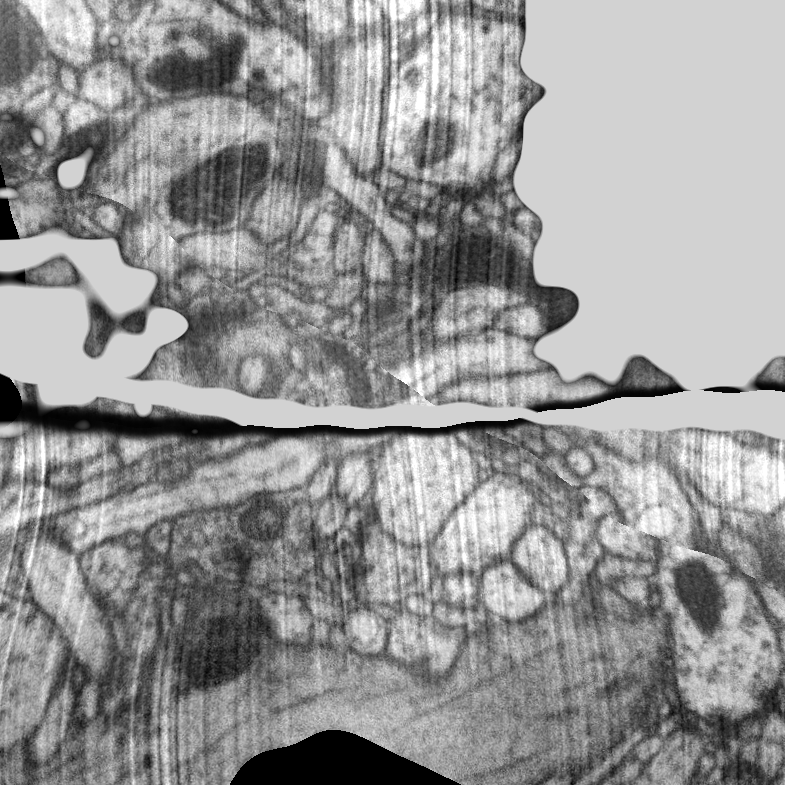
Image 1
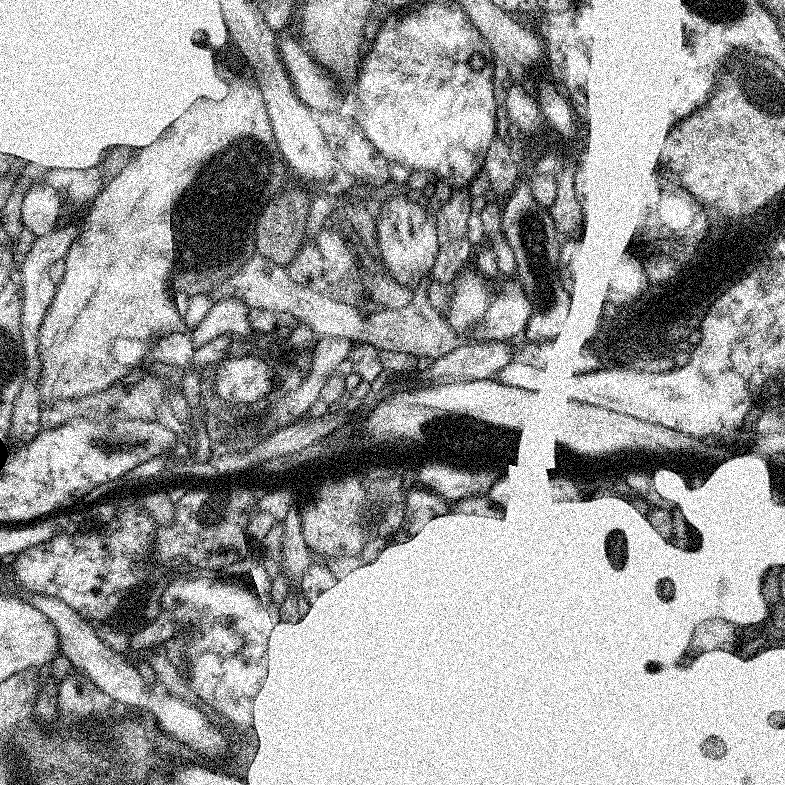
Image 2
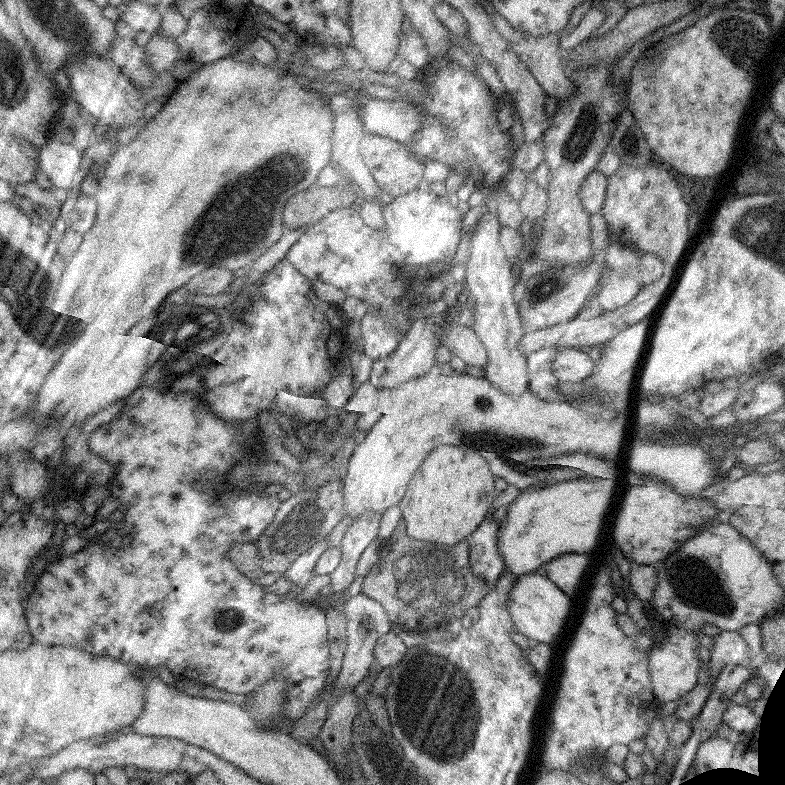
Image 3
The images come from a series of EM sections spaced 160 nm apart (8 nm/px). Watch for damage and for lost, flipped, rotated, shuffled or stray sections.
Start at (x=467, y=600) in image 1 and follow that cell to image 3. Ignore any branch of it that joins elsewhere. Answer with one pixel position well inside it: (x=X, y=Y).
(x=485, y=554)

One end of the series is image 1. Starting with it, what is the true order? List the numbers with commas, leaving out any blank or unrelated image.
1, 2, 3

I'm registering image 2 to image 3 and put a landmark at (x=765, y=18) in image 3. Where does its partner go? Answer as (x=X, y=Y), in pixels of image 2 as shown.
(x=776, y=57)

